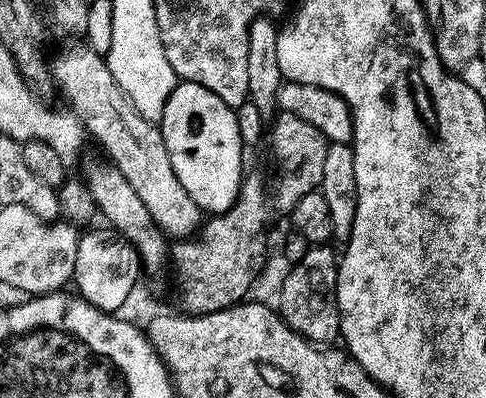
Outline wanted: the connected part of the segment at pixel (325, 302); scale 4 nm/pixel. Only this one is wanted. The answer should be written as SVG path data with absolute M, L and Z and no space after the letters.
M311 245L303 253L303 261L288 268L281 283L281 296L275 302L276 310L289 328L305 339L318 345L333 345L341 333L339 309L337 308L338 252L329 245Z

